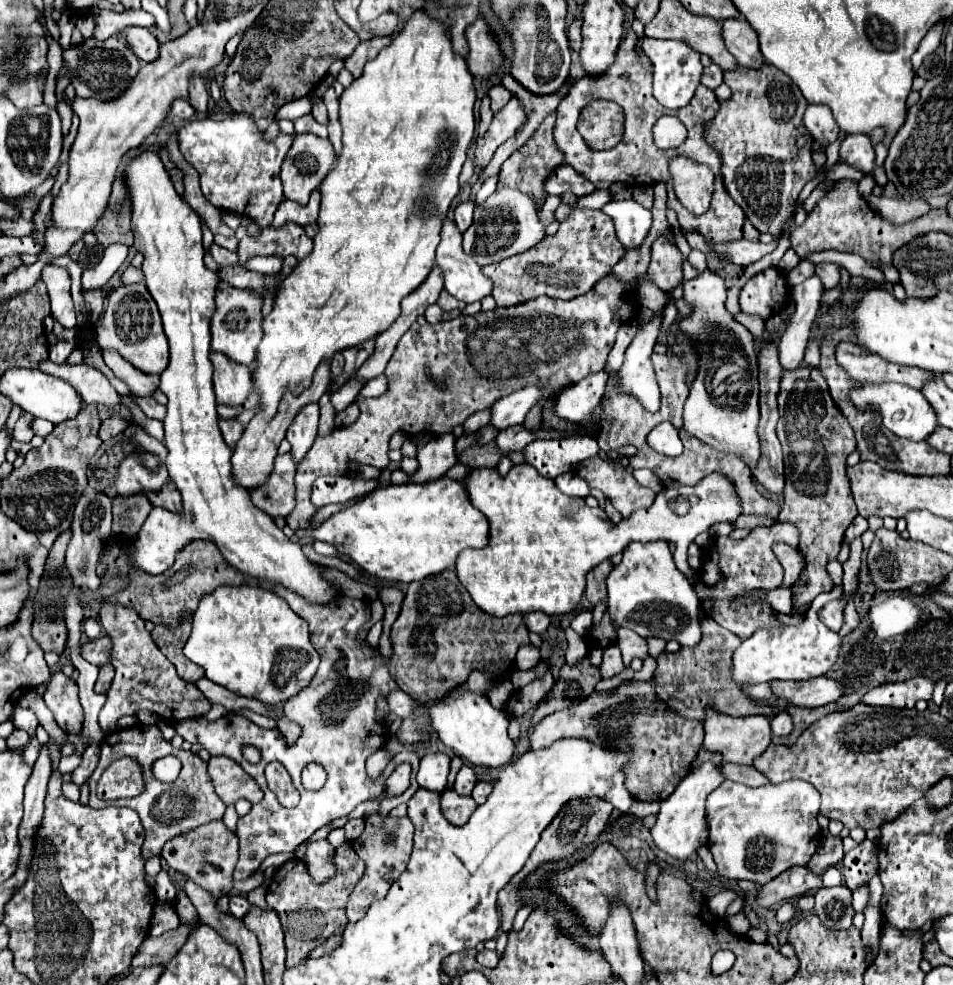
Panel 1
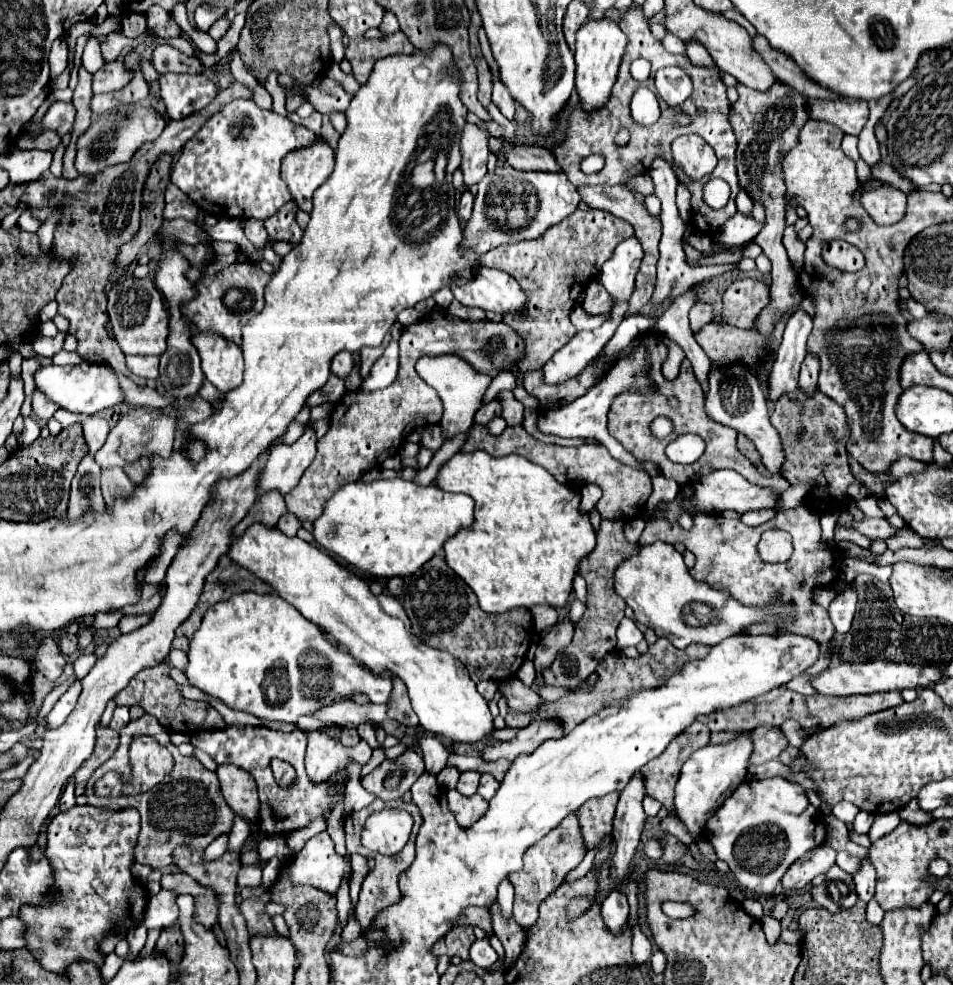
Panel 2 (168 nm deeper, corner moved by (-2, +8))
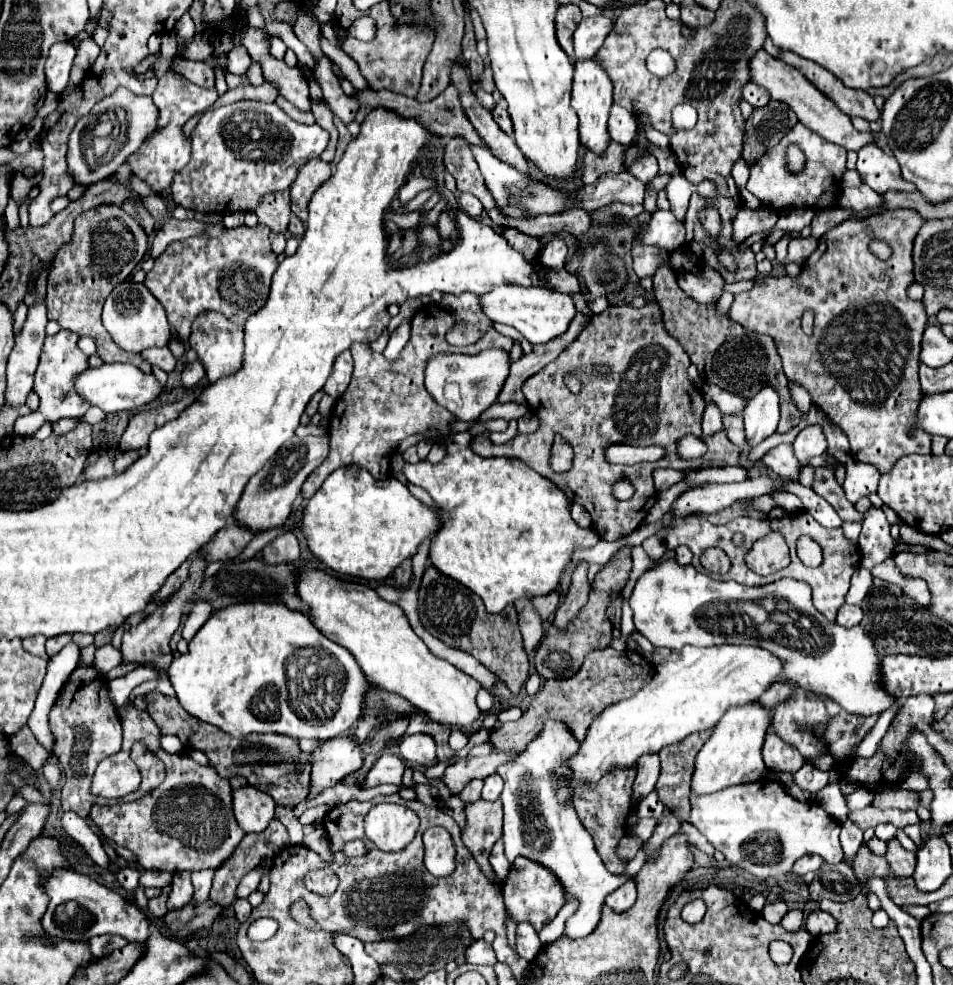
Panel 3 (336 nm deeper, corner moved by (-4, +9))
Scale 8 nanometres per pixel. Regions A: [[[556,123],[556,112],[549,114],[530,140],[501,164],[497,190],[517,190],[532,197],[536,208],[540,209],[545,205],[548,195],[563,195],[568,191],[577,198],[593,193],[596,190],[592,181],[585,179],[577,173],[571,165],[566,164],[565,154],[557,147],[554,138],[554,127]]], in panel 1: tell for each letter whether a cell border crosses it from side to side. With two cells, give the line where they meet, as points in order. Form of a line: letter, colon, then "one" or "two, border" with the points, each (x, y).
A: two, border (565, 164), (563, 163), (559, 166), (546, 179), (545, 189), (550, 193)

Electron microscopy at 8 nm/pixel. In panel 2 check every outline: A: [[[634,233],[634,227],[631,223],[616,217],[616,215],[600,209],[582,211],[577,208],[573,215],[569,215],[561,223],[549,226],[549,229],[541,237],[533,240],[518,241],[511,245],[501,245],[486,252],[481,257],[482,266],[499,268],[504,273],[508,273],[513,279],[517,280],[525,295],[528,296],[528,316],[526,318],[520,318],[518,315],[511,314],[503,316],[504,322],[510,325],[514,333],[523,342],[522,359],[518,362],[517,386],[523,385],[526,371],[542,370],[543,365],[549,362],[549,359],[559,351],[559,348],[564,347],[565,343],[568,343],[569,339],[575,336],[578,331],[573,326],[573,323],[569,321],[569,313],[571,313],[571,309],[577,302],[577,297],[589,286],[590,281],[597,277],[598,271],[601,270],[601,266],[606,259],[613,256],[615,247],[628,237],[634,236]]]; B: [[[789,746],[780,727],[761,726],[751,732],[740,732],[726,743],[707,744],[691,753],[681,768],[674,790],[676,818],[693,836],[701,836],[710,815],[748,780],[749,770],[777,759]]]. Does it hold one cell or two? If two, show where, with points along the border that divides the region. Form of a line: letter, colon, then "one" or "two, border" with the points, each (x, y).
A: one
B: two, border (748, 732), (753, 744), (753, 750), (749, 757), (751, 768)

